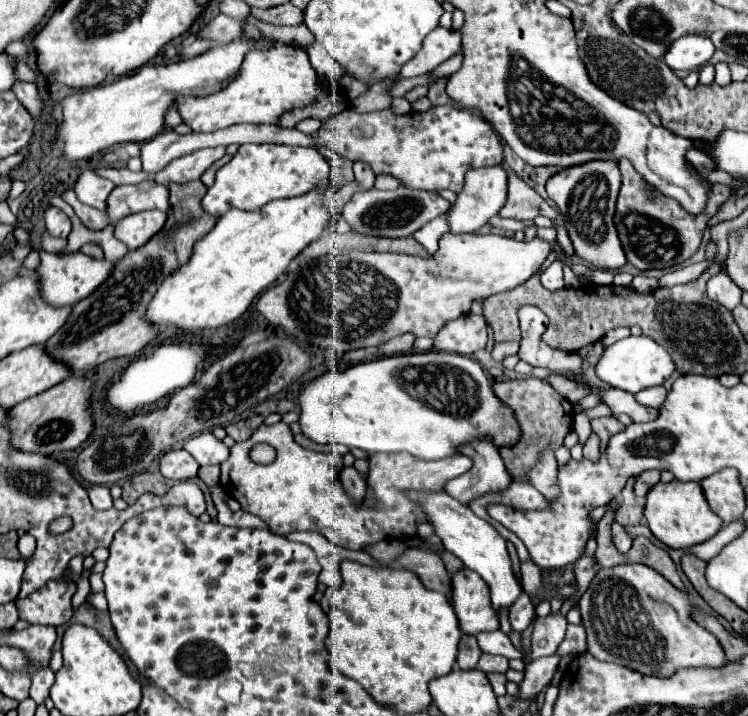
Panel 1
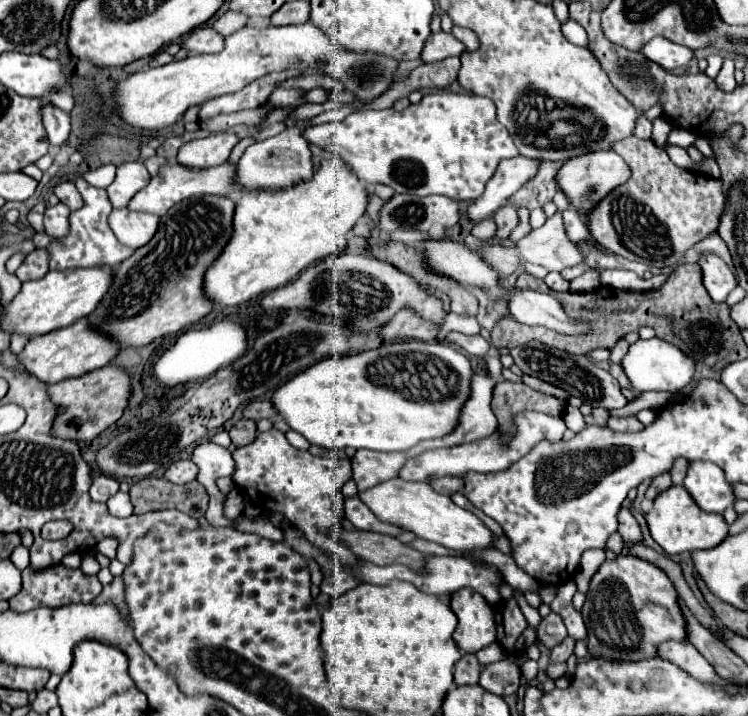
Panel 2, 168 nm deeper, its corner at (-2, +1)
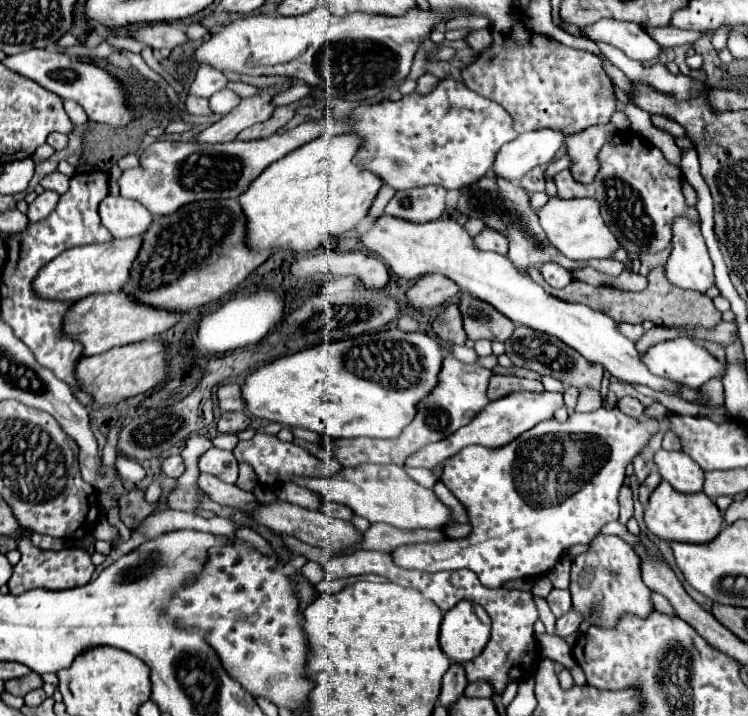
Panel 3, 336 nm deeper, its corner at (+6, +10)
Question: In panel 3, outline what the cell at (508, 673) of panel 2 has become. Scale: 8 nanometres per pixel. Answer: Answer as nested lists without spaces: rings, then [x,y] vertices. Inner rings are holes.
[[[474,682],[466,686],[464,692],[468,698],[490,698],[492,696],[492,688],[486,682]]]

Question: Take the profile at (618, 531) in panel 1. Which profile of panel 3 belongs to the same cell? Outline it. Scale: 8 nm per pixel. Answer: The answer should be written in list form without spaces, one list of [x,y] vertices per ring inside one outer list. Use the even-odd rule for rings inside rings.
[[[622,486],[620,490],[620,522],[626,524],[634,514],[634,508],[632,508],[632,492],[628,486]]]

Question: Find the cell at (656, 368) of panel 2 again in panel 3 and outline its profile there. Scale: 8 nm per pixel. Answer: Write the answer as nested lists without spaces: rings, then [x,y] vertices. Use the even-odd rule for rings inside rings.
[[[676,338],[676,340],[660,342],[652,346],[648,352],[644,352],[644,362],[652,374],[658,374],[658,376],[664,376],[664,378],[670,378],[680,384],[694,386],[694,388],[700,388],[710,378],[722,378],[728,366],[728,362],[716,360],[706,348],[696,344],[692,338]]]

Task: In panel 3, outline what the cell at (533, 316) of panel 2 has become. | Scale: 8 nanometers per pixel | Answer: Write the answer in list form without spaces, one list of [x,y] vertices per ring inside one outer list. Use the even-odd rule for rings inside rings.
[[[380,216],[372,226],[362,234],[362,244],[378,254],[388,268],[400,278],[420,278],[424,274],[444,274],[454,280],[462,290],[472,296],[492,304],[498,312],[510,318],[514,324],[524,324],[528,328],[552,334],[564,344],[570,344],[586,360],[602,364],[612,376],[622,378],[630,384],[644,384],[666,396],[678,396],[692,404],[706,406],[708,398],[698,388],[682,386],[678,382],[668,382],[668,378],[658,378],[650,374],[648,366],[642,362],[642,352],[636,350],[634,342],[618,332],[618,322],[608,314],[592,310],[584,304],[570,304],[558,300],[544,292],[530,276],[518,272],[514,264],[496,252],[484,252],[474,246],[474,240],[466,230],[452,218],[438,218],[432,222],[404,222],[404,218]]]

